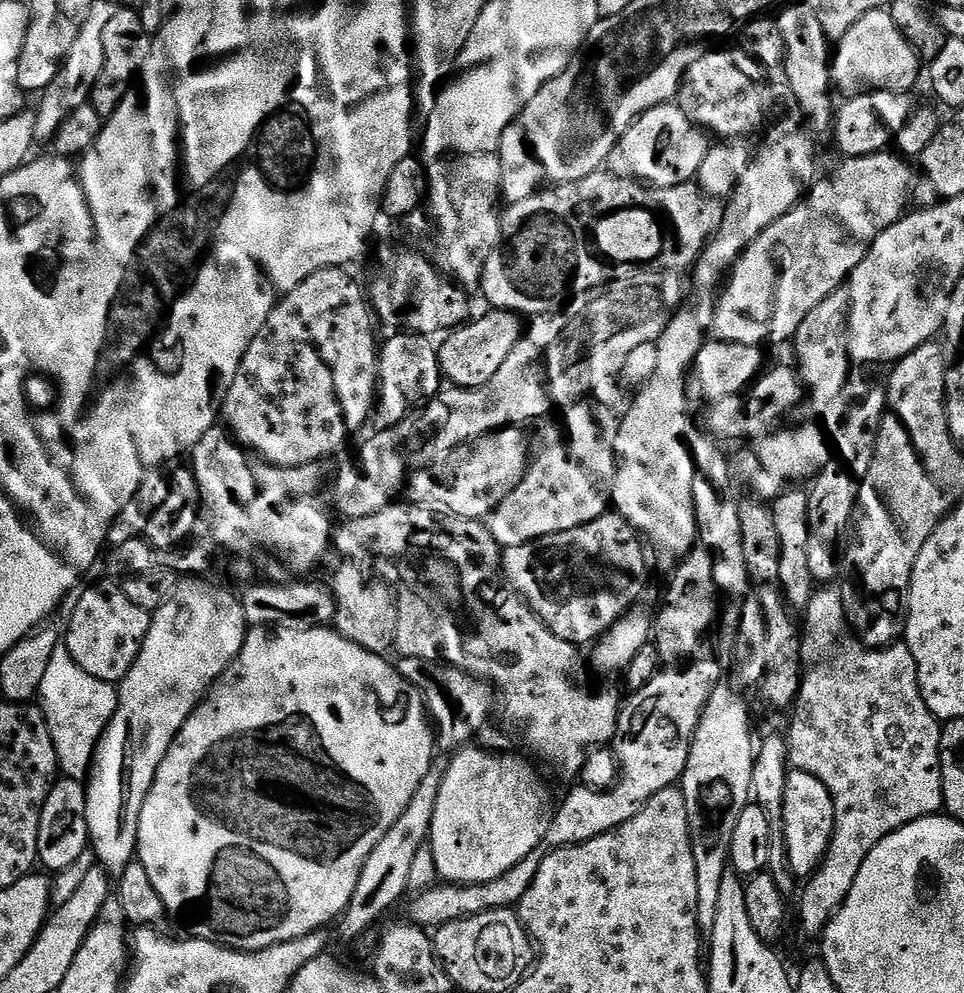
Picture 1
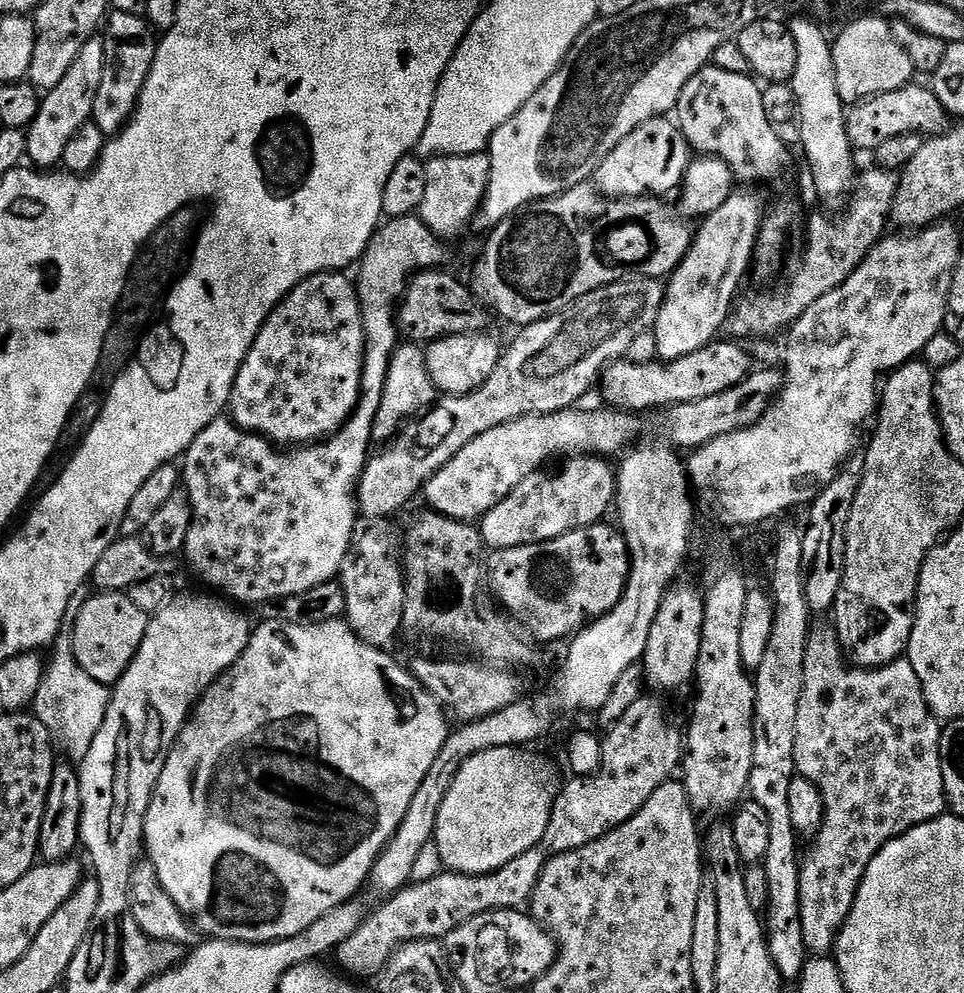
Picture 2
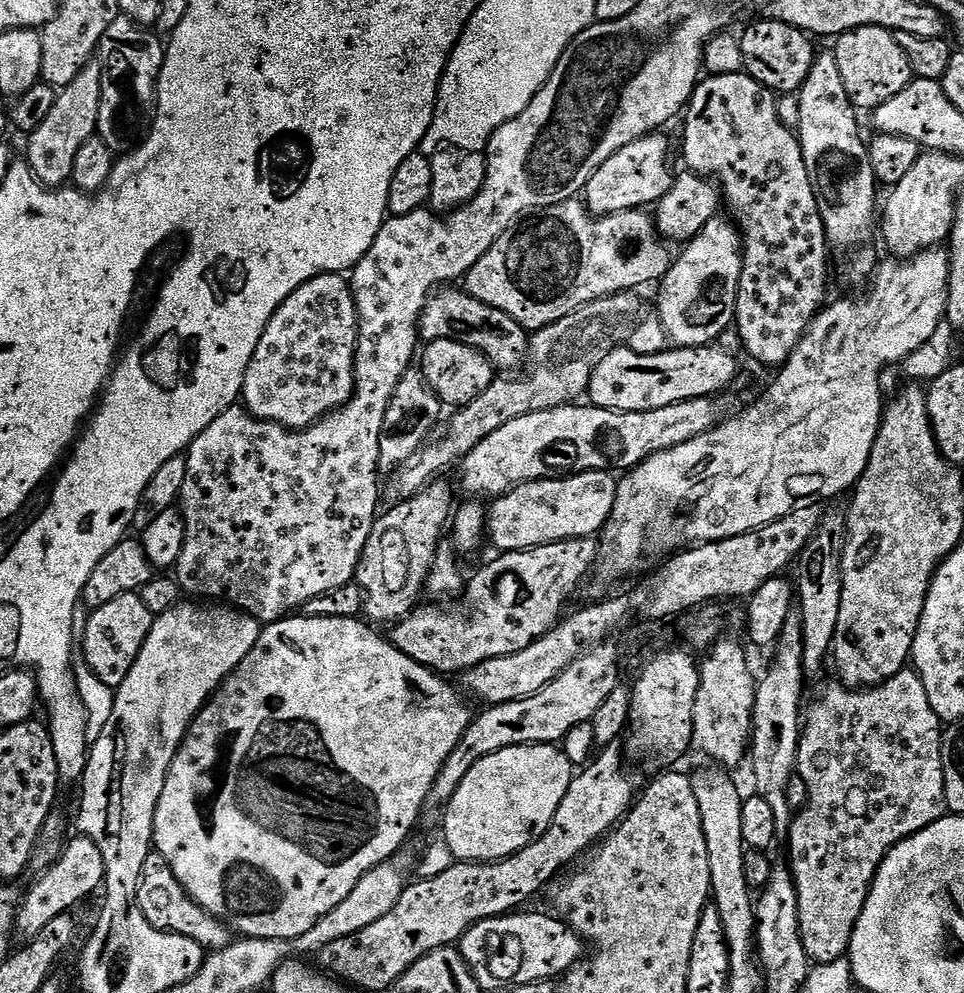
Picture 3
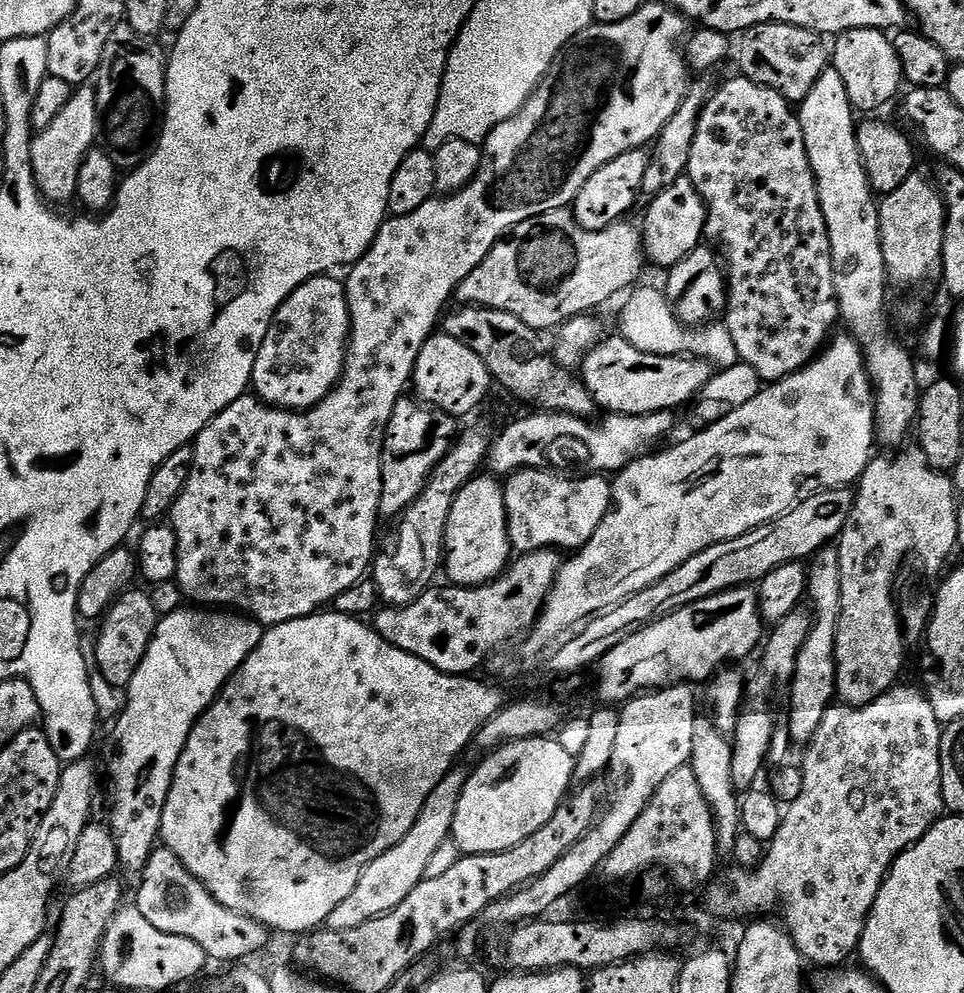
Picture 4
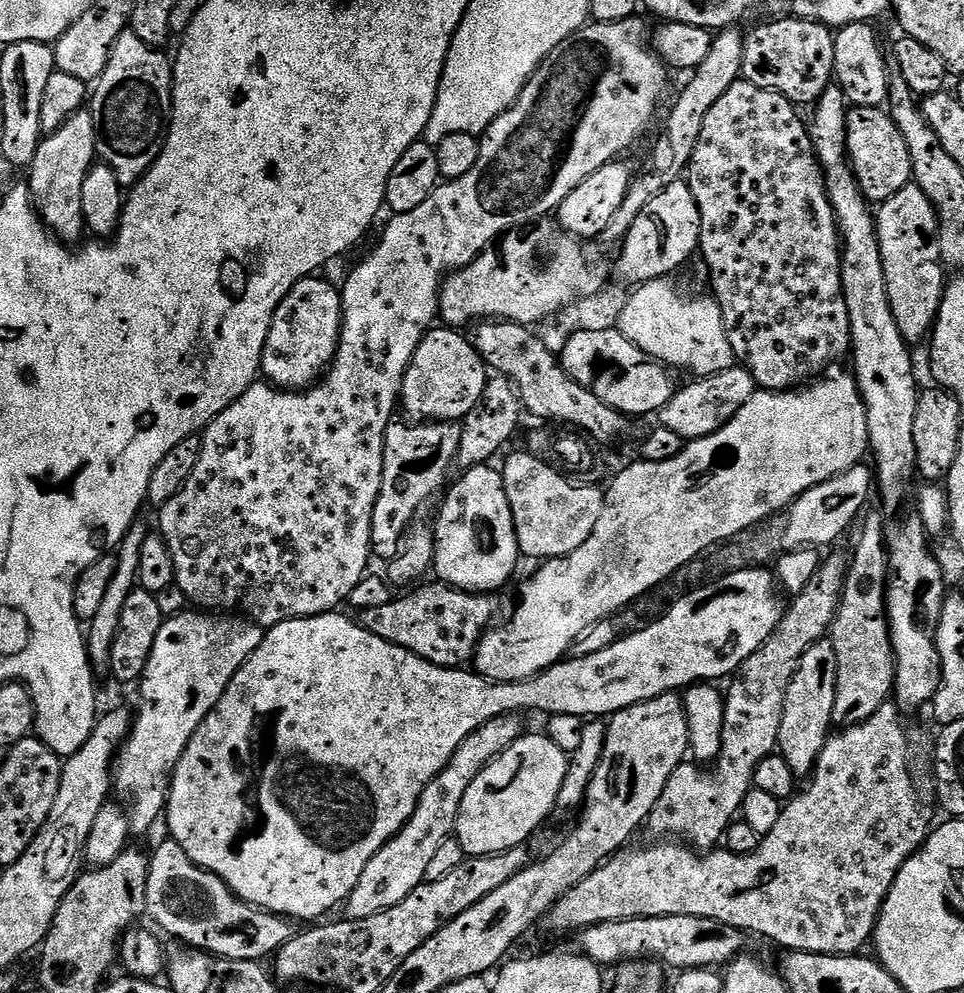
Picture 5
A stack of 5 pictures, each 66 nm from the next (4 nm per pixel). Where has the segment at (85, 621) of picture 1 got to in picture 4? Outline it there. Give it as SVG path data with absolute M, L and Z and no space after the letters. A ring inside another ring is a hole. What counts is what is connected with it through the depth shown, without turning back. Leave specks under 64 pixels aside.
M125 590L120 593L120 597L112 603L111 608L104 613L102 619L99 621L98 627L100 627L100 633L96 636L95 671L100 672L102 678L106 678L106 682L110 682L110 686L117 690L127 689L128 684L134 678L134 674L138 674L138 666L142 666L142 658L146 658L146 650L150 646L150 642L156 633L156 628L162 619L158 614L158 610L154 610L154 602L147 591L132 591Z

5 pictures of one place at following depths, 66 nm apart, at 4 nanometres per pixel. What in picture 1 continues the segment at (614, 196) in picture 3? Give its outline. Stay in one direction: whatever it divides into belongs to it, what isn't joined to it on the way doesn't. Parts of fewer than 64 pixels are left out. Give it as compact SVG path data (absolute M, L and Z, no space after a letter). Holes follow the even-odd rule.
M679 103L659 104L646 110L646 114L636 119L626 134L622 134L614 150L610 150L606 168L614 176L654 188L690 184L699 177L709 147L709 133L690 122L686 114L682 114Z

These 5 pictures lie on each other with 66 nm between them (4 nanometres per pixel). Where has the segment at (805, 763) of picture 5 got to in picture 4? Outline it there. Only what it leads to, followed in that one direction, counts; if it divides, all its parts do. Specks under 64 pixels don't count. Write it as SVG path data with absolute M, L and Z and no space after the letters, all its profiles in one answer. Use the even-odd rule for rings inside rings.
M825 546L807 561L807 599L814 613L812 629L796 659L796 669L790 681L792 709L788 712L786 727L793 745L806 746L818 734L827 708L833 707L836 696L836 631L842 602L842 574L840 573L840 549Z

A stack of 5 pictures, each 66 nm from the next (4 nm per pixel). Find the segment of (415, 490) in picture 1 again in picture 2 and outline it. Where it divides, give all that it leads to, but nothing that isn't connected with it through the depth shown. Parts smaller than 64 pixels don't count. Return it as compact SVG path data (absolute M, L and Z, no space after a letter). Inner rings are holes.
M573 406L545 416L523 416L514 422L494 426L494 430L486 430L486 434L478 434L474 442L462 446L462 450L458 450L458 454L442 466L442 470L428 479L422 489L423 499L428 499L427 507L452 520L476 522L491 508L498 506L498 502L502 502L502 498L506 498L518 482L537 475L543 469L540 467L555 452L561 452L564 458L619 457L643 437L640 436L644 432L643 415L613 410L608 406L604 406L601 412L580 410Z

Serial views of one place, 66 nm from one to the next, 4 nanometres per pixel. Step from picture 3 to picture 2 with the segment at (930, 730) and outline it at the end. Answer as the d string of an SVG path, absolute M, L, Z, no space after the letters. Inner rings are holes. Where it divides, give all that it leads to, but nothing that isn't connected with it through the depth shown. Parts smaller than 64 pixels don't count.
M813 627L808 633L806 642L806 654L804 655L804 685L802 686L802 698L798 702L798 722L794 726L794 762L799 775L805 776L822 794L824 803L824 820L811 837L812 845L802 856L800 865L800 913L802 914L802 938L806 942L809 953L812 956L827 956L836 947L836 940L840 936L842 926L850 914L850 910L856 901L858 886L870 866L870 862L894 838L906 834L910 829L919 824L925 824L945 815L946 797L944 794L944 779L942 778L942 762L940 761L940 733L941 721L933 716L928 709L926 698L922 694L922 686L918 682L918 674L914 674L914 666L910 666L907 658L901 658L890 662L881 668L858 668L848 663L844 647L836 636L835 627Z

